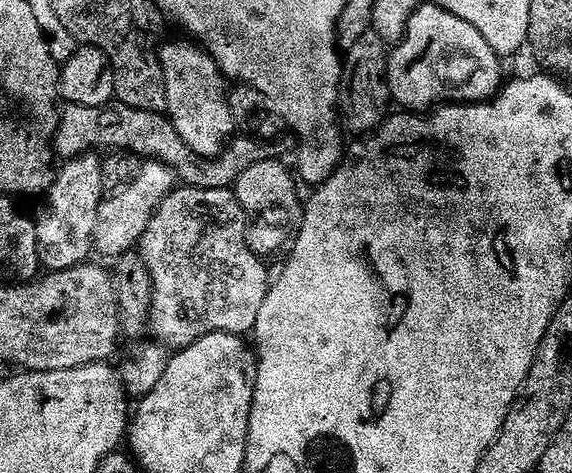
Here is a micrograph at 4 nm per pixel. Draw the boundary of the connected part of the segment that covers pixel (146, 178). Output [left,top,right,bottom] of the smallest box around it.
[93,161,175,261]

